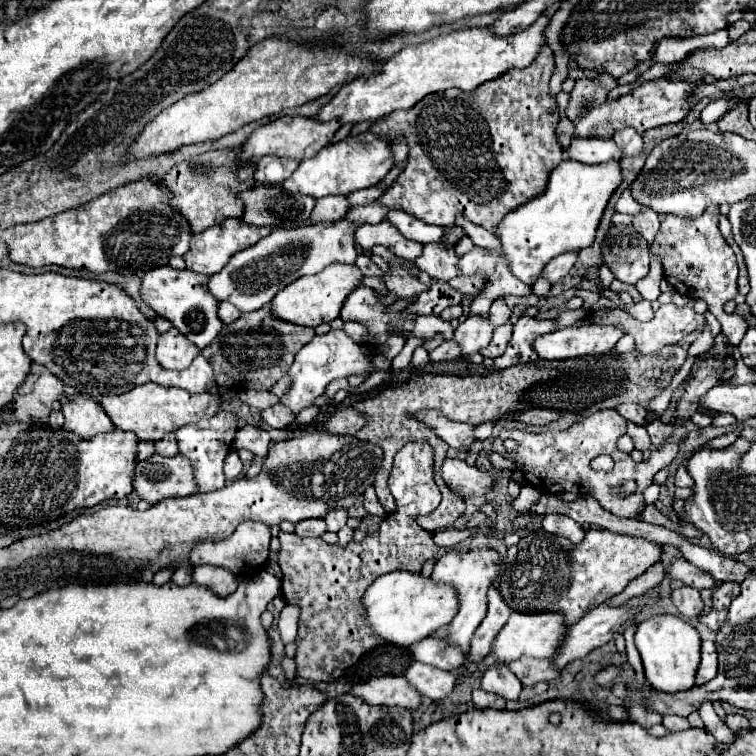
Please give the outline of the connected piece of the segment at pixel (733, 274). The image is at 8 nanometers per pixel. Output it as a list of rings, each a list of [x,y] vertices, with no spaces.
[[[718,206],[706,208],[706,212],[698,218],[682,218],[674,214],[660,216],[660,232],[656,234],[652,252],[660,256],[660,262],[664,266],[664,278],[676,288],[676,292],[688,298],[704,300],[708,304],[708,310],[718,318],[722,330],[726,332],[730,346],[736,348],[746,334],[746,322],[742,316],[726,314],[722,310],[722,306],[738,294],[738,264],[732,248],[726,244],[718,230],[718,216]]]

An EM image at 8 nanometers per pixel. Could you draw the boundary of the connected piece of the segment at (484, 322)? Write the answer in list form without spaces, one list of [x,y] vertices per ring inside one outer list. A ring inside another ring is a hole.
[[[470,312],[470,316],[456,328],[454,340],[462,346],[462,354],[474,354],[490,342],[492,332],[494,326],[490,324],[488,316],[478,316]]]

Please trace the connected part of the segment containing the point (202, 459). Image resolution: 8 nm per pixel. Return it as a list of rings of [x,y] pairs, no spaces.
[[[220,410],[216,416],[200,420],[196,424],[186,424],[176,432],[180,454],[190,458],[190,462],[194,466],[198,486],[200,486],[200,492],[212,492],[212,490],[218,490],[218,488],[222,488],[226,484],[222,464],[224,464],[224,458],[226,458],[226,454],[230,450],[228,444],[234,442],[236,430],[238,430],[236,416],[232,412],[228,412],[228,410]]]

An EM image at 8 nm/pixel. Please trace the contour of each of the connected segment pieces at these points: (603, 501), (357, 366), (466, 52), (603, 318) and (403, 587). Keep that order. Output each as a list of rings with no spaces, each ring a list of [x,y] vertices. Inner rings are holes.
[[[600,410],[586,420],[574,424],[572,428],[564,432],[544,432],[544,434],[528,434],[522,430],[502,430],[500,436],[494,440],[494,452],[502,454],[504,458],[512,458],[520,462],[520,470],[528,484],[534,484],[538,490],[546,494],[562,494],[562,492],[578,492],[578,494],[590,494],[594,496],[600,506],[608,512],[612,512],[618,518],[634,518],[640,520],[644,504],[644,490],[652,484],[658,470],[666,468],[678,454],[678,446],[668,442],[653,451],[648,460],[639,464],[634,462],[628,454],[622,454],[616,448],[616,440],[626,434],[626,420],[616,410]],[[504,440],[516,440],[518,448],[514,452],[504,450]],[[600,454],[608,454],[614,460],[612,472],[596,472],[590,468],[590,460],[594,460]],[[622,480],[636,480],[638,490],[628,498],[618,498],[612,494],[612,490]]]
[[[330,330],[328,334],[322,336],[314,336],[296,356],[292,368],[290,368],[290,376],[292,376],[292,388],[286,392],[286,396],[282,398],[282,404],[288,406],[294,414],[298,414],[300,410],[312,406],[314,398],[322,396],[326,386],[338,378],[338,376],[352,376],[352,374],[364,374],[370,372],[372,366],[372,356],[362,352],[362,346],[356,344],[352,338],[346,336],[344,330]]]
[[[540,16],[534,26],[510,36],[498,36],[488,28],[454,30],[428,42],[408,46],[394,54],[380,72],[374,72],[368,78],[358,76],[350,84],[344,84],[340,92],[318,112],[318,120],[328,122],[332,118],[340,118],[342,124],[376,120],[388,116],[394,110],[406,110],[428,94],[446,88],[460,88],[470,92],[480,84],[506,74],[510,68],[528,68],[546,44],[544,30],[548,22],[550,18]]]
[[[692,300],[684,308],[676,308],[674,304],[662,304],[662,306],[658,306],[654,318],[650,322],[638,322],[628,312],[618,310],[618,308],[614,308],[614,310],[598,310],[594,316],[596,316],[594,324],[622,324],[626,328],[626,334],[630,334],[630,336],[636,338],[636,350],[640,350],[642,354],[656,354],[660,348],[664,348],[668,344],[678,344],[684,336],[688,336],[696,328],[704,326],[704,322],[706,322],[702,314],[694,312]]]
[[[394,570],[380,576],[366,590],[362,606],[366,608],[368,624],[376,636],[398,646],[412,646],[454,620],[458,614],[458,594],[454,586],[424,578],[420,572]]]

